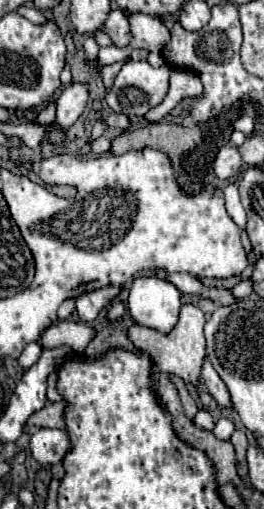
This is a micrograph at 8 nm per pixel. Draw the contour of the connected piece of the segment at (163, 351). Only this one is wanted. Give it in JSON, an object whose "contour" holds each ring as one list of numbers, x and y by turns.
{"contour":[[187,303,181,307,179,313,179,321,177,325,169,331,169,333,159,333,151,327,133,323,127,329,127,337,135,347,141,347,143,351,151,353,155,365,159,367,159,371,167,371,171,375,181,377,185,383,199,383,199,375,201,375,201,363,205,359,205,337,203,337,203,325,205,325,205,315,199,307]]}

